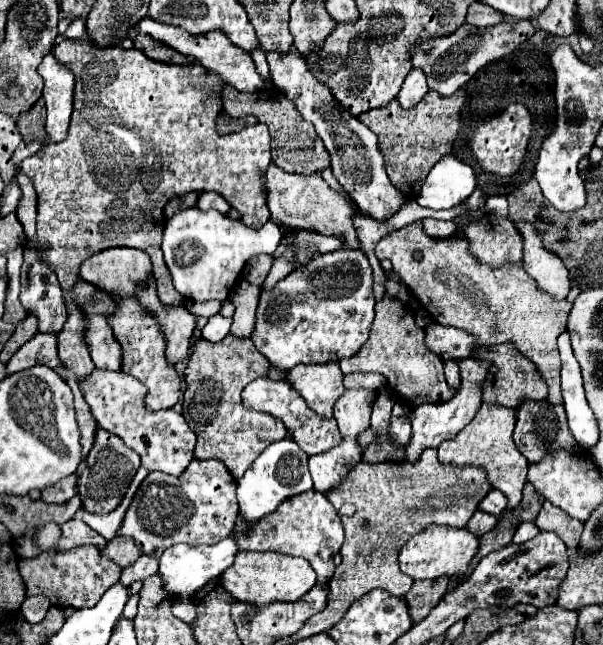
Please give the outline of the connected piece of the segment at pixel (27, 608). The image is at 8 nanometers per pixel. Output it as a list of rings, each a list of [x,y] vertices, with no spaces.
[[[28,596],[22,606],[20,606],[20,612],[22,616],[26,618],[26,622],[30,624],[38,624],[46,618],[48,610],[50,610],[52,602],[46,598],[46,596]]]

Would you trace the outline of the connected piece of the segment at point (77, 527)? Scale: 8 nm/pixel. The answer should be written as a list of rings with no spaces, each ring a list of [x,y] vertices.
[[[72,518],[64,522],[60,526],[60,532],[62,536],[53,550],[68,551],[78,546],[86,546],[86,544],[94,544],[98,548],[106,546],[106,540],[98,532],[94,532],[88,524],[84,524],[80,518]]]

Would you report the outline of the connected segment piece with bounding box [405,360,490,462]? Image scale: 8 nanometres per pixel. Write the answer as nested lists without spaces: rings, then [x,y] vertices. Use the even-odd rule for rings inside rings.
[[[462,360],[462,362],[458,362],[458,366],[460,366],[460,374],[462,374],[462,386],[452,400],[448,400],[444,404],[420,404],[410,413],[412,437],[406,447],[405,460],[415,462],[422,450],[438,448],[444,440],[450,440],[450,436],[456,436],[460,432],[460,428],[464,428],[478,412],[478,408],[482,404],[482,382],[488,374],[490,364],[480,362],[480,360]]]

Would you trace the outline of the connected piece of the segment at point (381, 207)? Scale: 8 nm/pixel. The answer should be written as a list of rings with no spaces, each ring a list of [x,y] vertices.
[[[274,50],[266,52],[266,59],[275,87],[280,88],[296,104],[302,118],[310,120],[316,126],[318,136],[322,138],[326,150],[330,152],[332,172],[340,186],[346,190],[346,194],[376,220],[386,220],[394,216],[406,202],[406,198],[388,180],[384,156],[380,154],[376,134],[370,128],[366,128],[360,120],[342,110],[342,106],[334,100],[330,88],[312,76],[312,72],[306,68],[306,62],[298,56],[298,52],[288,50],[284,54]]]

